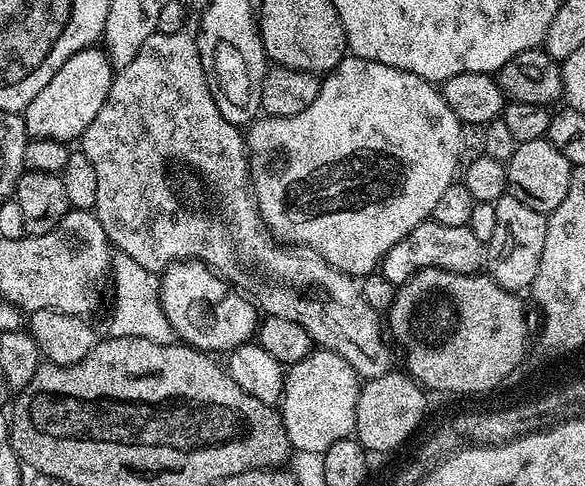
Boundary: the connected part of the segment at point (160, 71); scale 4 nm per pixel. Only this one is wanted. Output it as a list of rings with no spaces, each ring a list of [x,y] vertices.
[[[186,31],[176,34],[156,32],[150,36],[144,43],[140,55],[136,55],[136,59],[132,59],[132,63],[128,63],[128,67],[115,72],[114,81],[110,85],[108,99],[104,103],[104,107],[100,107],[96,119],[92,119],[92,123],[80,138],[81,152],[86,154],[92,167],[96,167],[96,203],[93,212],[104,227],[111,246],[117,252],[132,255],[132,259],[136,259],[136,263],[140,263],[140,267],[148,267],[155,271],[165,271],[173,261],[203,261],[227,285],[233,287],[243,297],[249,297],[263,314],[280,319],[292,319],[292,323],[300,323],[300,327],[304,327],[304,331],[308,331],[308,335],[314,340],[315,346],[330,349],[336,355],[343,357],[355,369],[359,378],[369,379],[391,372],[390,349],[382,342],[382,333],[384,337],[383,318],[365,301],[364,295],[359,289],[359,282],[350,274],[342,273],[336,267],[329,265],[316,251],[305,247],[295,247],[275,239],[270,230],[266,228],[262,218],[259,217],[258,206],[254,203],[250,188],[250,163],[243,130],[237,125],[228,123],[228,119],[224,119],[224,115],[220,115],[206,82],[206,72],[200,59],[198,42],[191,34],[190,37],[188,34],[189,32]]]

